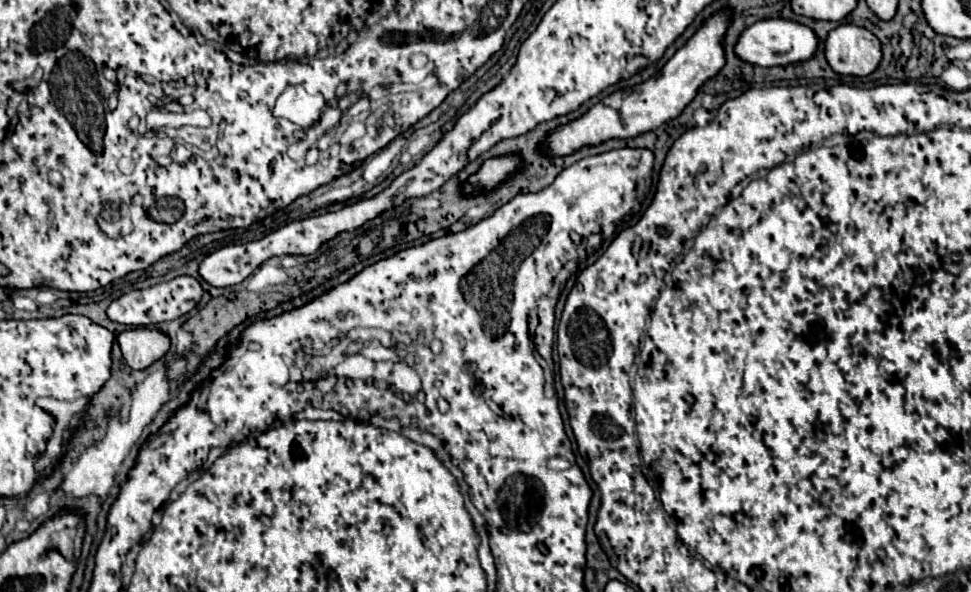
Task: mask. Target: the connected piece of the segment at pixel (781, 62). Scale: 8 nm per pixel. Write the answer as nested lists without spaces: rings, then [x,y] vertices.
[[[770,18],[770,20],[760,20],[760,22],[744,28],[742,34],[738,36],[734,52],[740,60],[744,60],[748,64],[770,68],[770,66],[786,66],[786,64],[794,64],[794,62],[804,62],[814,56],[816,48],[818,48],[818,38],[808,26],[792,22],[792,20]]]

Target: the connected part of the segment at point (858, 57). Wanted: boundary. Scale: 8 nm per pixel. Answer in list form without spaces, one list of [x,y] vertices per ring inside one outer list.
[[[854,24],[834,28],[824,42],[824,54],[834,72],[850,76],[868,76],[882,58],[878,38]]]

